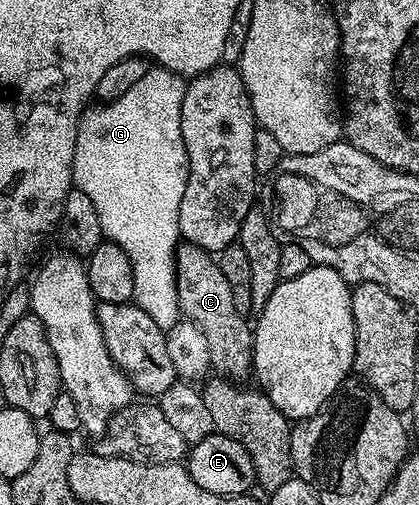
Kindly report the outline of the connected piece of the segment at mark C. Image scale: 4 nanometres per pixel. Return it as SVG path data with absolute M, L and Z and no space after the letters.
M180 243L175 249L175 286L180 314L192 321L209 343L209 359L214 372L231 379L248 376L253 365L253 329L248 318L233 303L233 287L225 279L218 260L201 247Z

